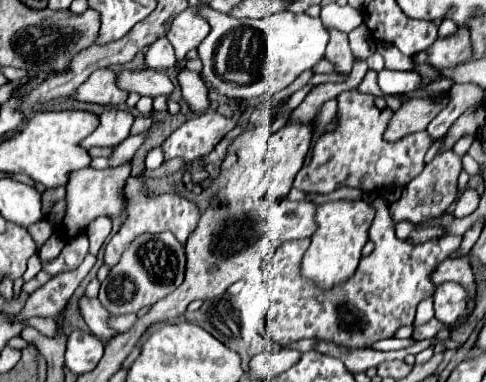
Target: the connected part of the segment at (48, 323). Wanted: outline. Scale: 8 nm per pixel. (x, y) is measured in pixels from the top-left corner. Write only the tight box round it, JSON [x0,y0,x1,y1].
[24,318,58,338]

